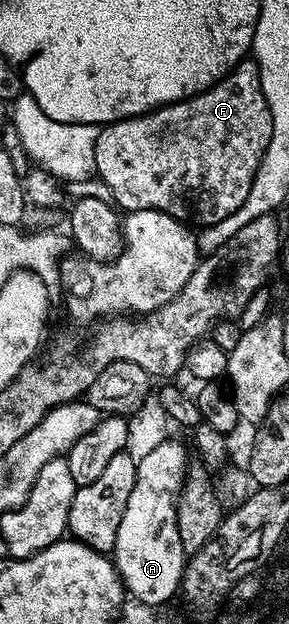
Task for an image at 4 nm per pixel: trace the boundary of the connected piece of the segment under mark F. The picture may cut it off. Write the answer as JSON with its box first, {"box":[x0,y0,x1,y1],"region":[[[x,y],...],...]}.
{"box":[96,59,272,227],"region":[[[245,59],[217,85],[212,85],[207,91],[198,94],[196,97],[187,97],[184,101],[176,101],[172,105],[162,105],[160,108],[152,110],[151,113],[144,114],[142,117],[127,117],[124,121],[114,121],[111,125],[103,126],[96,140],[96,173],[98,177],[104,180],[105,187],[112,192],[113,198],[111,197],[111,200],[121,210],[123,210],[122,208],[124,208],[124,211],[153,209],[159,213],[176,217],[179,221],[185,223],[197,221],[197,226],[207,227],[218,223],[222,219],[226,219],[226,215],[238,211],[238,207],[242,207],[242,203],[246,203],[246,195],[250,195],[250,187],[254,183],[254,175],[262,163],[262,155],[270,143],[271,134],[272,116],[262,91],[260,69],[256,66],[255,60]]]}

